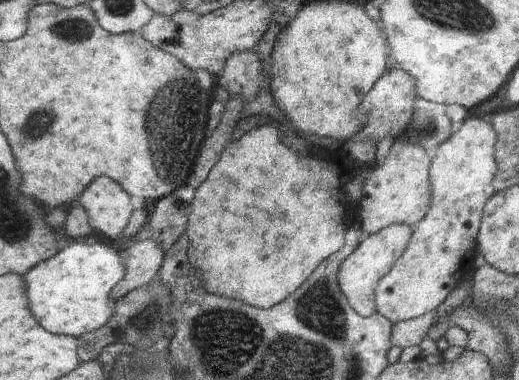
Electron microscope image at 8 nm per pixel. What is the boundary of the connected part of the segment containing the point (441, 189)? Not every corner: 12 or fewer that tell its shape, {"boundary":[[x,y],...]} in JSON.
{"boundary":[[495,128],[431,152],[426,216],[375,286],[392,325],[436,311],[474,267]]}

